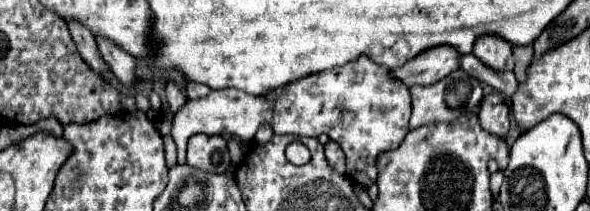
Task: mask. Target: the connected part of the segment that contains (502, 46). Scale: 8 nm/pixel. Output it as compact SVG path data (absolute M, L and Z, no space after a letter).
M482 35L474 43L474 55L496 71L512 71L512 45L498 35Z

